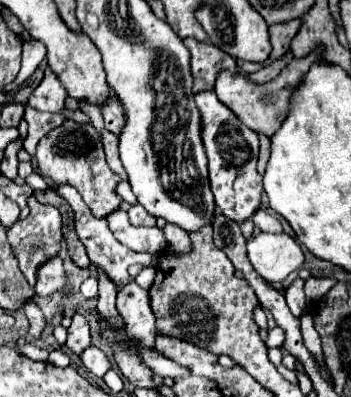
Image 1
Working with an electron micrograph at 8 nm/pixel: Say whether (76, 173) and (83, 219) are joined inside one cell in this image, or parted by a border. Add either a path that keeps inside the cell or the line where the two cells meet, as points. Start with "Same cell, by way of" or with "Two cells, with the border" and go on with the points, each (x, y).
Two cells, with the border (49, 178), (58, 183), (72, 185), (74, 189), (78, 190), (82, 199), (84, 199), (84, 203), (88, 205), (90, 211), (97, 218), (106, 218)

